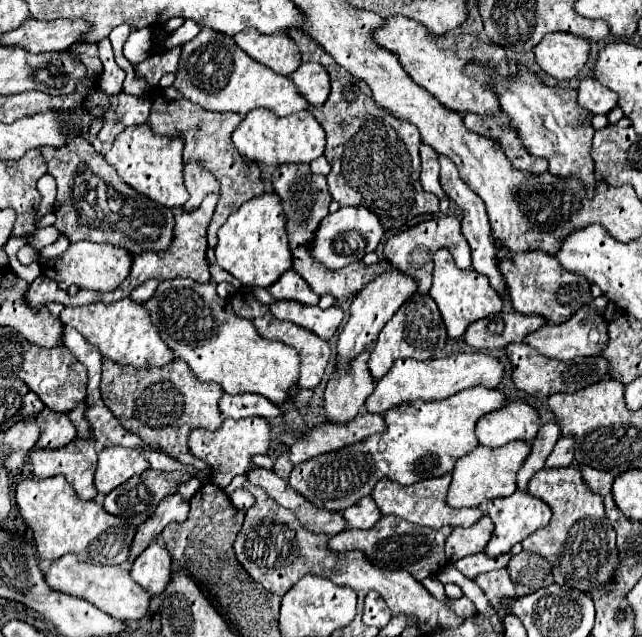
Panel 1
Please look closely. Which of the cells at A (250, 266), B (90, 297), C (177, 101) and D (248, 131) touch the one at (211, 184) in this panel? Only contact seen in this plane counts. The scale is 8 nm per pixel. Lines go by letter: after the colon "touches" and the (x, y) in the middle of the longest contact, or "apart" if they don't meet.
A: apart
B: touches (200, 202)
C: touches (207, 170)
D: apart

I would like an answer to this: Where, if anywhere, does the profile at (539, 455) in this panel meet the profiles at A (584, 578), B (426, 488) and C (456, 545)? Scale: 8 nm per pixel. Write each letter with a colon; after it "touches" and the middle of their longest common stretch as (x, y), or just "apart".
A: touches (532, 476)
B: apart
C: apart

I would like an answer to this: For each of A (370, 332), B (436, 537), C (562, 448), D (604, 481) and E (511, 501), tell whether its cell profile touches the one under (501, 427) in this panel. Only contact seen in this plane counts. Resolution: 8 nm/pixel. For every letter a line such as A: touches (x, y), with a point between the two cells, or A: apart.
A: apart
B: apart
C: apart
D: apart
E: apart

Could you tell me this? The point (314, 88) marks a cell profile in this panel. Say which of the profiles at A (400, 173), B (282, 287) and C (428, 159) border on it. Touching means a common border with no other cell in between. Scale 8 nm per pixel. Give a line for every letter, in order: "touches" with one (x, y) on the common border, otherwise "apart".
A: touches (329, 79)
B: apart
C: apart

